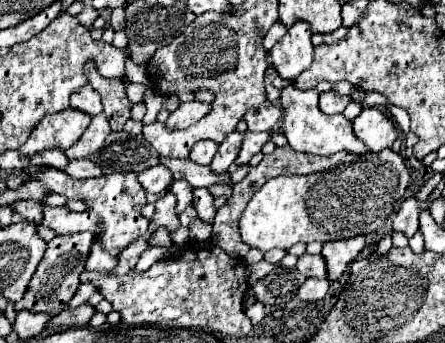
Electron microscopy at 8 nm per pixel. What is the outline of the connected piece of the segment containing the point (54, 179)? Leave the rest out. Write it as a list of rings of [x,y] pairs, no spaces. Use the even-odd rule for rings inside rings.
[[[27,166],[23,172],[27,172],[31,178],[39,180],[49,192],[63,194],[69,200],[81,200],[91,212],[99,214],[101,218],[101,230],[95,234],[95,242],[103,246],[105,252],[111,256],[119,256],[123,248],[127,248],[131,242],[135,242],[139,236],[143,236],[149,228],[149,220],[141,214],[143,206],[147,204],[145,190],[137,180],[137,174],[133,172],[113,172],[109,176],[97,176],[97,178],[71,178],[67,172],[51,168],[51,166]]]

